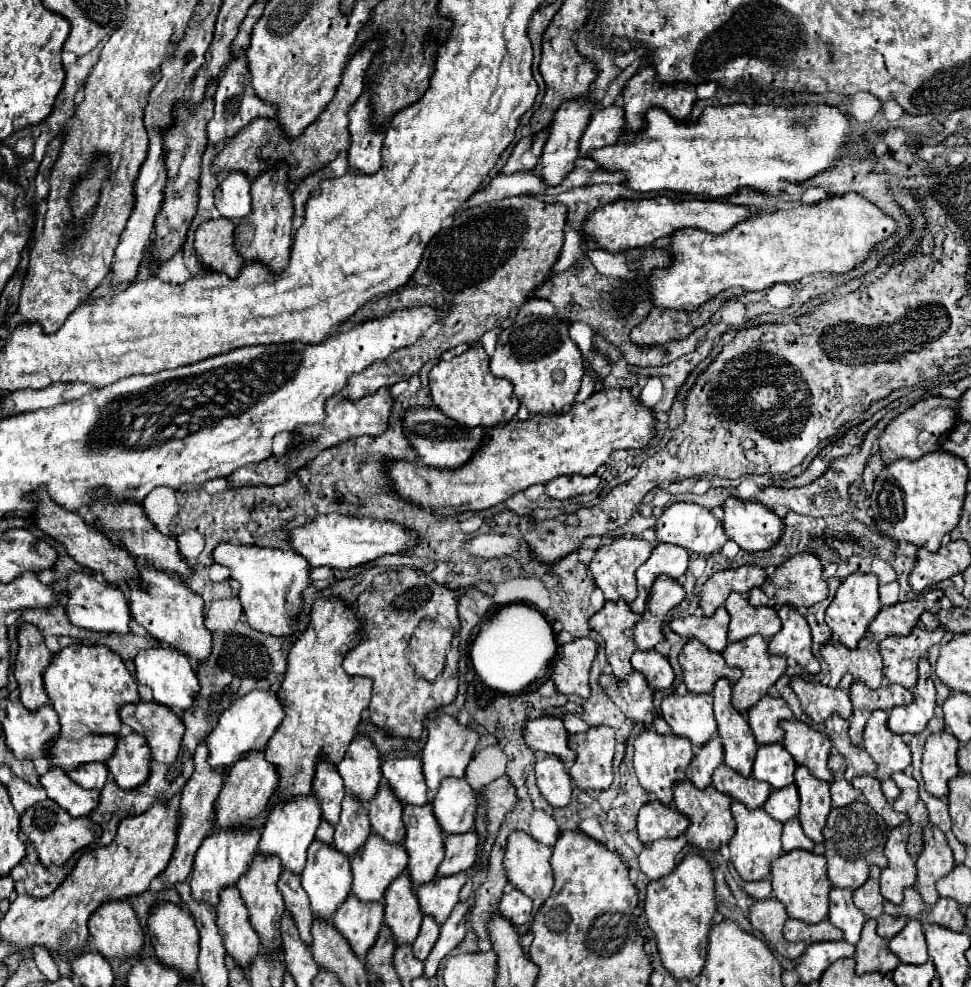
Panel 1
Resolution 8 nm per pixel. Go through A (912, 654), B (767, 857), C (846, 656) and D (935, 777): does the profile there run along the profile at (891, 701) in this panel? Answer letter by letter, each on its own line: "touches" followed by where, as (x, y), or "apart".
A: touches (900, 685)
B: apart
C: touches (867, 685)
D: apart

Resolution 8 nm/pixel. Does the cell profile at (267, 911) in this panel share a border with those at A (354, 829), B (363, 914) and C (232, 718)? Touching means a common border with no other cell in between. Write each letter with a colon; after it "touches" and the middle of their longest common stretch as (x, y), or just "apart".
A: apart
B: apart
C: apart

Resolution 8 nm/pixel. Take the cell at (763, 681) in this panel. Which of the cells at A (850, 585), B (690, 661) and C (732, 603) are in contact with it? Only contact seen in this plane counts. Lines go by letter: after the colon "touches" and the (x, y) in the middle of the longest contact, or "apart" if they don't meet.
A: apart
B: touches (733, 666)
C: touches (748, 636)

